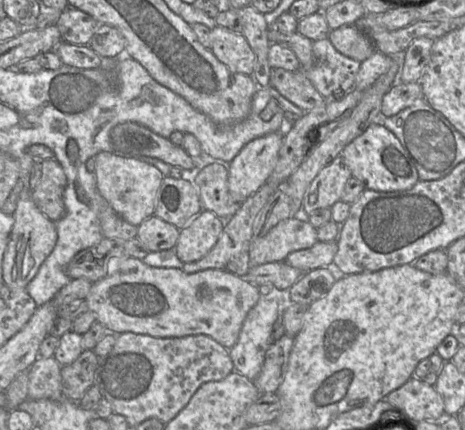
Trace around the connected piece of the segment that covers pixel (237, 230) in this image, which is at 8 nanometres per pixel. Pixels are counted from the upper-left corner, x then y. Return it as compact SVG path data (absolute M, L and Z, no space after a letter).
M264 183L258 191L240 205L233 216L225 220L224 228L218 241L208 254L198 261L184 263L182 270L185 273L191 274L207 269L219 269L228 271L239 277L247 277L250 270L249 250L253 240L253 223L276 189Z

